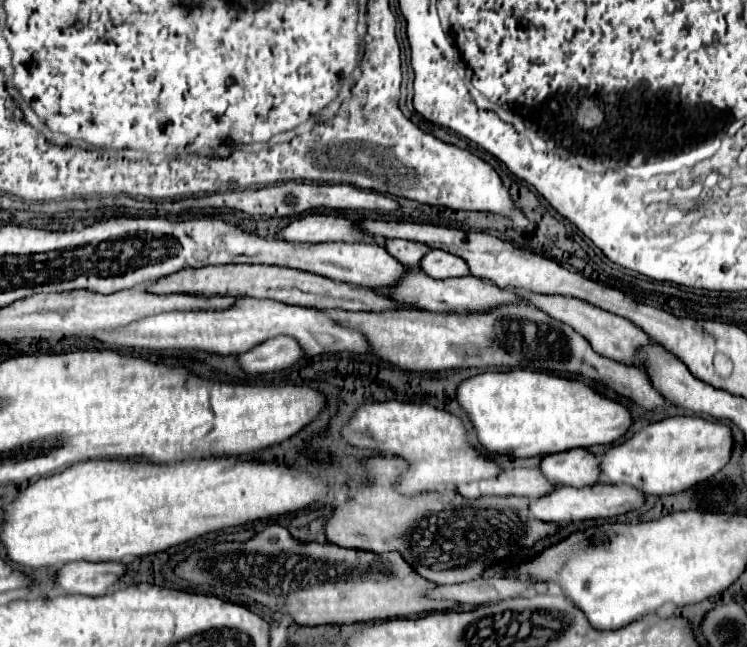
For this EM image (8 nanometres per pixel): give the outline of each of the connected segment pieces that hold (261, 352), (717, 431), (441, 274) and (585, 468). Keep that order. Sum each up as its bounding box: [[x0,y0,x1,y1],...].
[[237,336,303,374],[599,416,731,496],[419,250,469,280],[539,448,599,488]]

